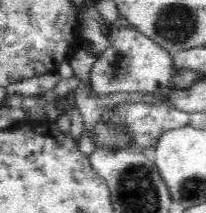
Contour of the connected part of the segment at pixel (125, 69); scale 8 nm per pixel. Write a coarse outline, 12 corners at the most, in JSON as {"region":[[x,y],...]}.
{"region":[[120,26],[90,70],[97,96],[171,88],[170,53]]}

